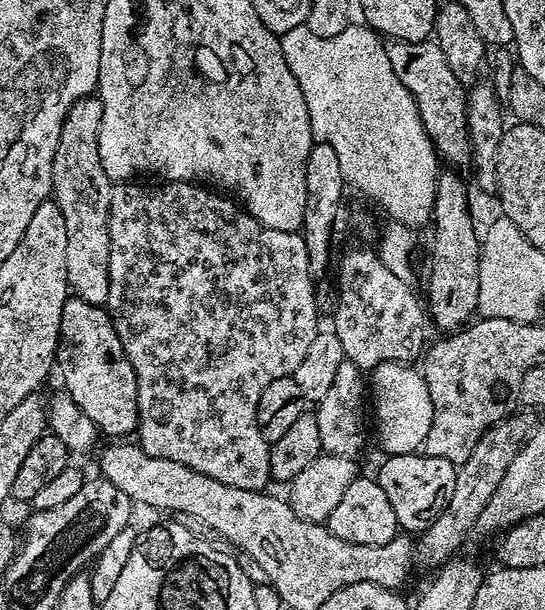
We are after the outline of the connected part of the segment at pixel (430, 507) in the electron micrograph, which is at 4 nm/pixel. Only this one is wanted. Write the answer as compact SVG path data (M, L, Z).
M420 451L389 456L383 460L375 479L379 486L383 486L383 494L387 494L391 510L395 510L398 529L405 534L426 532L439 518L439 514L443 514L451 498L451 490L455 490L457 468L447 462L447 458L426 456Z

